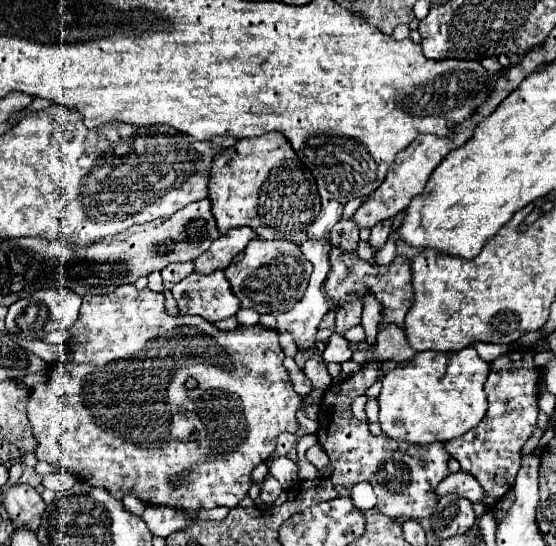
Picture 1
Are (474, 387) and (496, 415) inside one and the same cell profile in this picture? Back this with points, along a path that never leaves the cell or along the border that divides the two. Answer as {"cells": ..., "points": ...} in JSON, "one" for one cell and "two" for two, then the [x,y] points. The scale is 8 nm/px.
{"cells":"two","points":[[445,444],[452,439],[461,437],[470,429],[477,427],[486,416],[488,400],[485,384],[490,374],[489,363]]}

